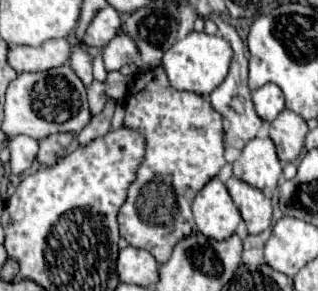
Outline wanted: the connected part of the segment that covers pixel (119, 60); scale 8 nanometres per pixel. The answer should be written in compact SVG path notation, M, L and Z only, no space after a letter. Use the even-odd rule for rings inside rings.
M117 35L109 45L107 45L107 55L105 57L105 67L107 71L119 71L123 65L129 63L139 63L139 51L137 45L129 35Z

